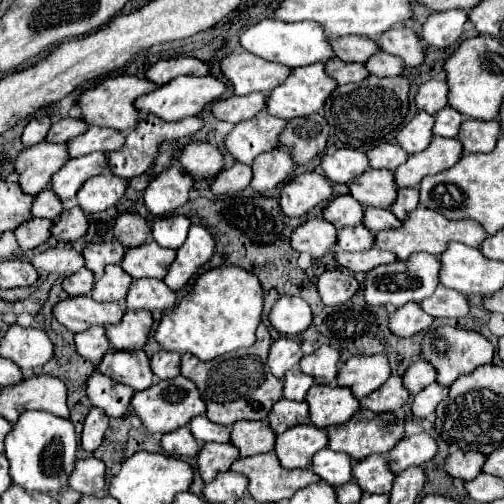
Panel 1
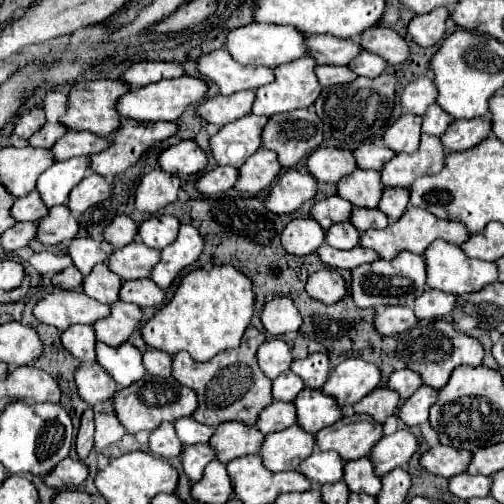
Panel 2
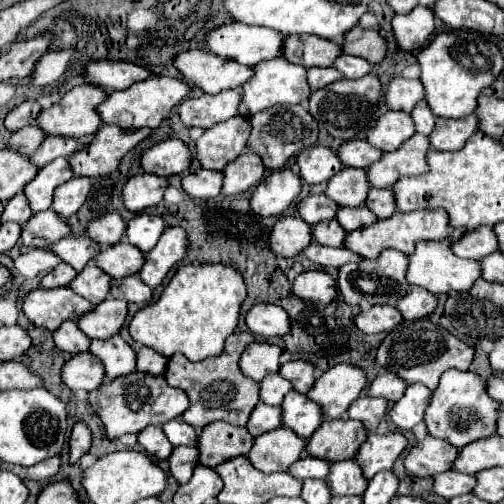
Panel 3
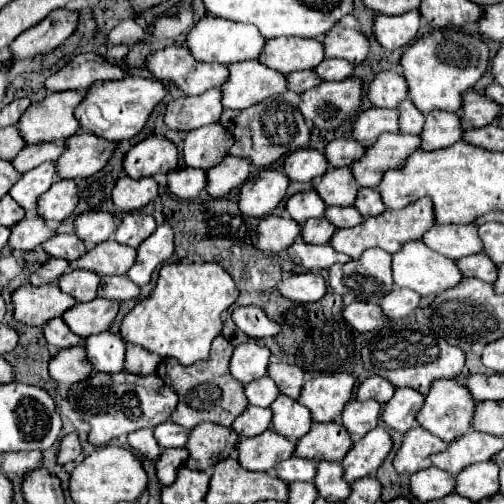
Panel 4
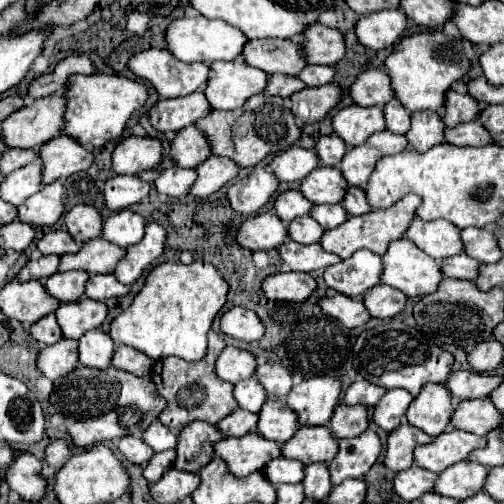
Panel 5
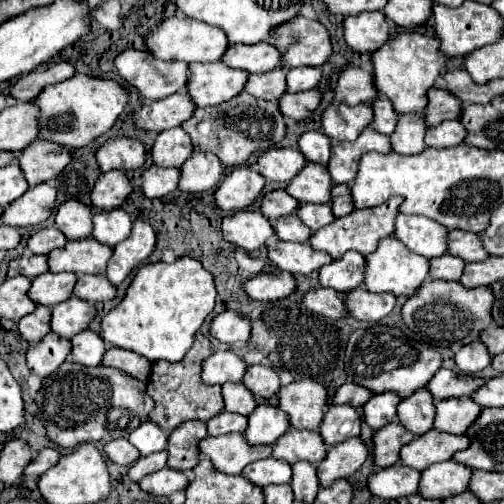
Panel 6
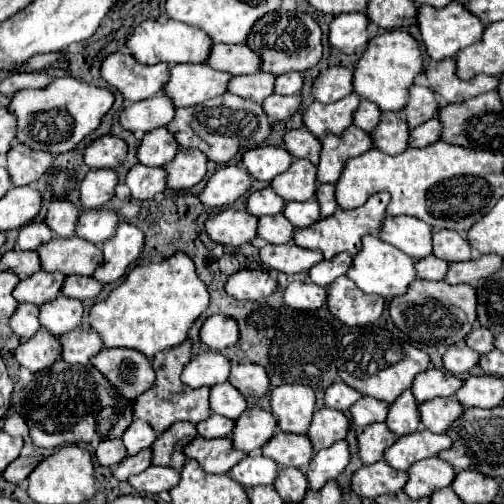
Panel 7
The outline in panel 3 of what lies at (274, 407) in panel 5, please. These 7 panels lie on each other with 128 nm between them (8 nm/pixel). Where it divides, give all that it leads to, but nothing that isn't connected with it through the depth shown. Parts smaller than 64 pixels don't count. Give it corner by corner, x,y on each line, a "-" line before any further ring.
292,390
282,402
284,426
292,428
300,438
310,438
322,424
322,408
306,394

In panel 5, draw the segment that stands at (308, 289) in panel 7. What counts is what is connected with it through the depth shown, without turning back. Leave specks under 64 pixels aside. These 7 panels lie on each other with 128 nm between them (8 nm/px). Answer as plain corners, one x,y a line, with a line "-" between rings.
344,294
326,296
324,300
320,300
320,308
328,316
340,320
346,328
358,328
372,320
372,316
368,316
368,308
364,308
360,300
352,300

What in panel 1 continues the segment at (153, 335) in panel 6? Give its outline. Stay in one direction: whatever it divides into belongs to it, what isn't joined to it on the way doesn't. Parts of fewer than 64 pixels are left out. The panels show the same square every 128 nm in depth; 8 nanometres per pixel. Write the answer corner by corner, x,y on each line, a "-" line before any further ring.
222,266
204,272
196,284
192,300
184,298
174,310
166,312
158,324
156,340
164,350
194,354
208,362
230,350
248,348
256,342
256,328
262,318
264,298
260,280
240,266

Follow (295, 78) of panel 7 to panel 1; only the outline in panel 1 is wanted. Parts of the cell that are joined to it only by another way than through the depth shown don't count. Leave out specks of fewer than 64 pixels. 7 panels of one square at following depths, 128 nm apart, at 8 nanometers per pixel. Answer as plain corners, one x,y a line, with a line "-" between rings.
376,52
366,62
366,68
374,76
400,76
404,72
404,62
398,56
392,56
388,52

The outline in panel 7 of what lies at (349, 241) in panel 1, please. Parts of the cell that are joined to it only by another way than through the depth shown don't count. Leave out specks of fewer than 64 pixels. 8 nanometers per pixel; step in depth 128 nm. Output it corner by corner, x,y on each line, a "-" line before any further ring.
274,214
274,216
262,216
260,226
258,226
258,236
268,240
270,244
286,244
292,242
296,228
286,220
284,214

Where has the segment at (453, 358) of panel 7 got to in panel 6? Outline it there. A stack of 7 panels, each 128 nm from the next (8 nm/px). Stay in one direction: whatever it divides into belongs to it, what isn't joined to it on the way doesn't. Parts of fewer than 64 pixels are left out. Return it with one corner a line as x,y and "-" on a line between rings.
472,342
456,354
456,366
464,374
476,374
492,364
492,354
482,342

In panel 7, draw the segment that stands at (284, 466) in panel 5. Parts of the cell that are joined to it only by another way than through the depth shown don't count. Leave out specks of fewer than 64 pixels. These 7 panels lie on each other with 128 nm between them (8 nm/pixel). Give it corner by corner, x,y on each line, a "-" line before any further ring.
250,454
242,462
238,462
228,474
244,488
254,488
260,484
274,484
278,476
278,464
262,454

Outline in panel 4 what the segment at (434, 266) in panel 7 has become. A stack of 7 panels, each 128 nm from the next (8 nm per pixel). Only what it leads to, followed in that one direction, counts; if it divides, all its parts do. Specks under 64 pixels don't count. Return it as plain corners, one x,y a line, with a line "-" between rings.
484,252
466,256
466,258
458,260
456,264
460,266
460,270
464,272
466,278
480,278
484,282
494,282
498,276
498,266

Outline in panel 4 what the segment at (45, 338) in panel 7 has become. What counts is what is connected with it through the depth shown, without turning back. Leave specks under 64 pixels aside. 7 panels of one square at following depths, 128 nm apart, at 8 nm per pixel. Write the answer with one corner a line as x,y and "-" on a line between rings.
82,346
62,348
50,360
50,376
60,384
76,384
92,374
92,364

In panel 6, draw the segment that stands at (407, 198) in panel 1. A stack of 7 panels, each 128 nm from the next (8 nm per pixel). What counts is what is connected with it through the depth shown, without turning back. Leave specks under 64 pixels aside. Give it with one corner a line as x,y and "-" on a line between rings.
336,184
332,188
332,210
334,210
334,216
340,218
340,216
346,216
354,210
352,206
352,194
350,194
350,188
346,184

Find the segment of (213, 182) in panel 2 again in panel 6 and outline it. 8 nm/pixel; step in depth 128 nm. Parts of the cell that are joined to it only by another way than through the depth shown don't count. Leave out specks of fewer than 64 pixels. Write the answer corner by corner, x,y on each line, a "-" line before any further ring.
150,166
142,174
142,192
148,198
162,198
178,188
180,180
180,170
176,168
160,168
160,166

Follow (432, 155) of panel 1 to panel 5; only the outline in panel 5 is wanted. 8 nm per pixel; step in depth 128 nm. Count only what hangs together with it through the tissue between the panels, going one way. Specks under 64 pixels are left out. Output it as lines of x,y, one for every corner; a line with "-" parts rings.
376,132
370,136
370,140
362,146
350,148
344,160
340,162
340,170
348,184
352,186
364,186
368,184
370,172
374,172
376,162
384,156
398,154
408,148
408,140
404,136
398,136
394,132

